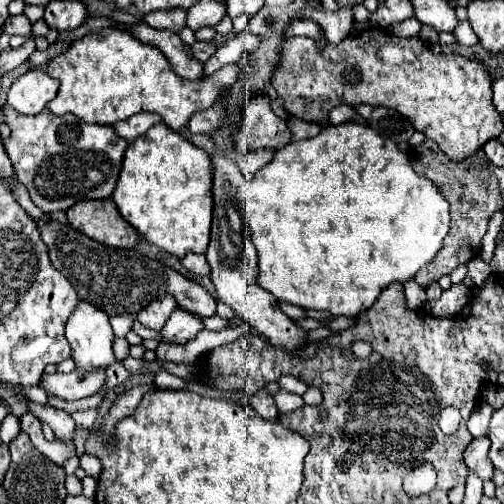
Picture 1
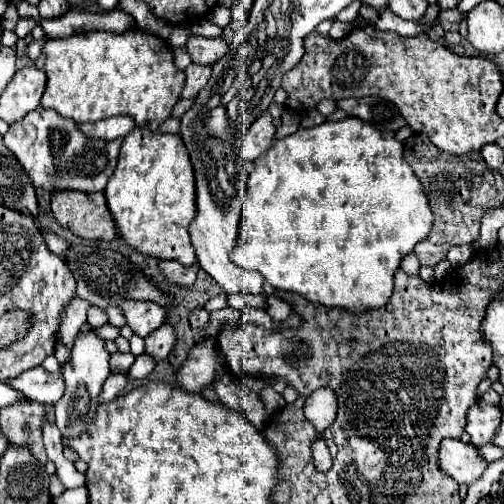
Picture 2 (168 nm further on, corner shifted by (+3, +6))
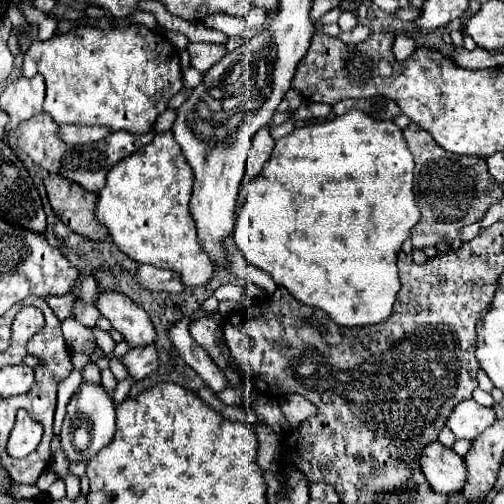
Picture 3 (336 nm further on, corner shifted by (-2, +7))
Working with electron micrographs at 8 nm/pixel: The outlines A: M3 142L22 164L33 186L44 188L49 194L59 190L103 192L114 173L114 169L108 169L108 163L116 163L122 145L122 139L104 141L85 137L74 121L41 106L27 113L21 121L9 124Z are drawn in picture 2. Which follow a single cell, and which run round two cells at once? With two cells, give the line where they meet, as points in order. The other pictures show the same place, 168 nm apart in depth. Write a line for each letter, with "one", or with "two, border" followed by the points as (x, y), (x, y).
A: one

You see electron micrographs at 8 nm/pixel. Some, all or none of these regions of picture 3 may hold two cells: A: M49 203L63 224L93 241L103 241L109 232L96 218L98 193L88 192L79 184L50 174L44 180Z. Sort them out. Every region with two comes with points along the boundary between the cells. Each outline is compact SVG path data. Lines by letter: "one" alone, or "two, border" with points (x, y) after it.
A: one

